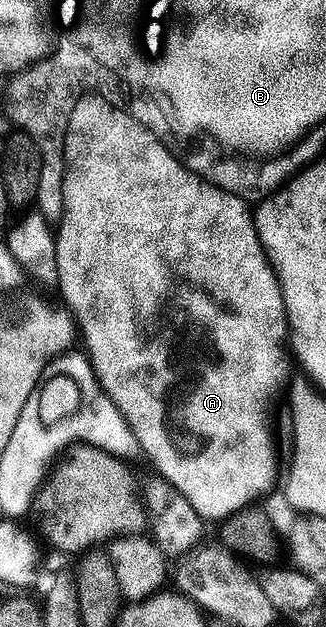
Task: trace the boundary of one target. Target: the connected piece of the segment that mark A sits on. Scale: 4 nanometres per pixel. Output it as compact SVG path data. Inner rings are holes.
M90 91L84 97L80 97L75 103L75 107L71 111L71 119L67 123L67 131L65 132L65 174L63 175L63 211L61 212L60 221L56 222L55 229L59 234L57 237L57 284L56 288L61 289L61 297L64 308L71 314L76 328L79 330L79 337L85 340L83 346L84 352L89 358L89 364L93 366L93 374L97 377L97 381L101 384L101 390L108 395L111 403L115 403L115 407L123 415L123 419L131 427L131 431L137 440L136 448L142 450L149 456L149 461L154 465L156 472L164 477L166 481L170 481L176 489L178 489L187 499L187 503L191 503L191 507L195 507L195 511L202 517L209 517L214 523L220 522L222 519L230 517L235 511L240 509L248 509L257 501L273 484L277 481L277 449L273 446L273 429L269 426L269 412L273 409L273 400L277 396L282 396L283 390L286 388L289 377L289 361L291 365L291 357L287 352L287 334L289 332L289 324L285 319L285 304L283 303L283 295L281 288L277 282L275 271L271 267L271 263L267 259L267 255L263 251L263 247L257 238L255 231L255 223L253 222L253 214L250 206L241 197L236 197L231 191L223 191L219 187L215 187L209 181L205 181L198 173L193 173L188 169L181 160L164 145L154 134L151 133L132 117L128 108L120 109L117 105L109 102L108 96L102 95L97 91Z

